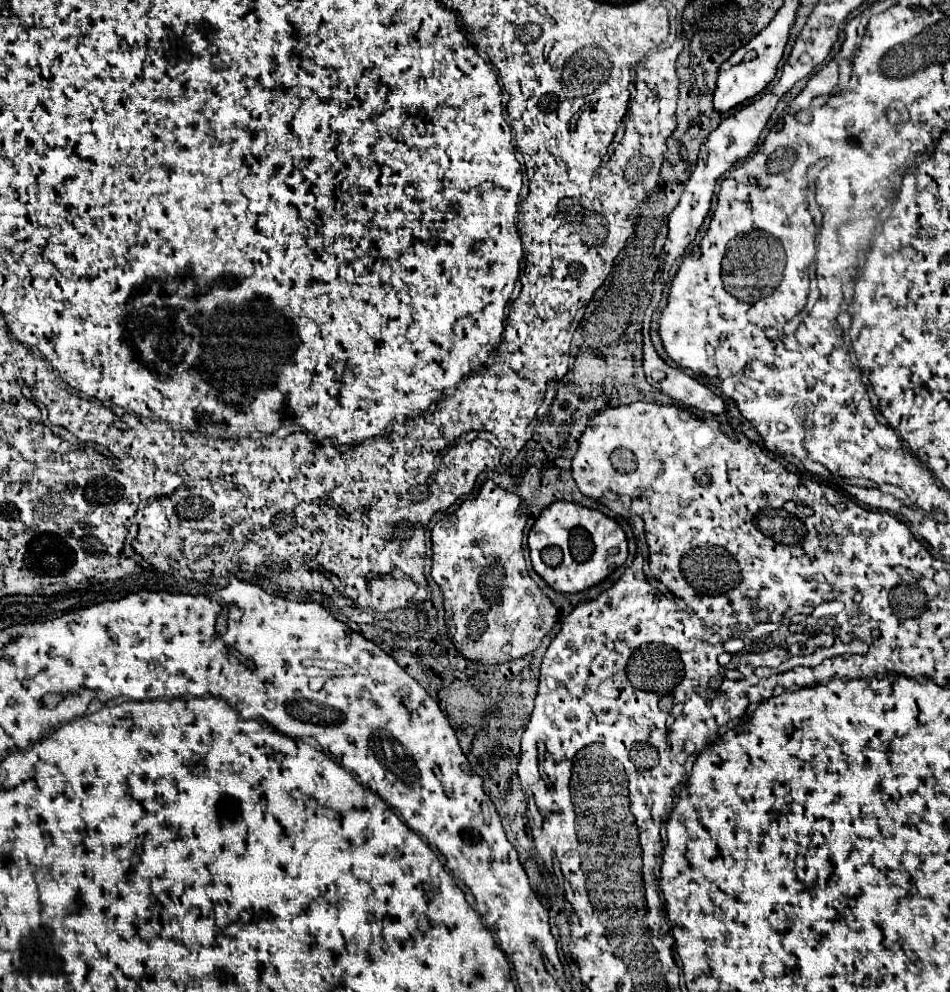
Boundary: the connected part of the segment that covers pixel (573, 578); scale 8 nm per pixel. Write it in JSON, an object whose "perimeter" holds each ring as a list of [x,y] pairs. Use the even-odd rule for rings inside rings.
{"perimeter":[[[555,501],[543,509],[539,519],[529,531],[529,551],[533,569],[555,589],[561,593],[583,591],[599,581],[603,581],[609,573],[625,563],[627,555],[627,537],[621,525],[607,517],[597,509],[583,507],[573,501]],[[545,547],[559,547],[563,551],[563,561],[557,567],[545,565],[541,559],[541,551]]]}

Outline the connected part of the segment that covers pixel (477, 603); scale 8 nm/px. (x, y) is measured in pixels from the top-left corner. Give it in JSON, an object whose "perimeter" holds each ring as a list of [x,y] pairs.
{"perimeter":[[[485,481],[479,495],[475,499],[467,499],[453,513],[453,519],[443,517],[431,531],[433,543],[433,567],[431,577],[441,587],[445,597],[445,623],[447,635],[457,647],[457,651],[481,663],[505,663],[511,659],[521,659],[539,647],[541,639],[551,631],[557,621],[557,609],[551,599],[537,587],[537,583],[529,577],[521,535],[527,517],[521,513],[521,497],[513,491],[499,487],[495,481]]]}

